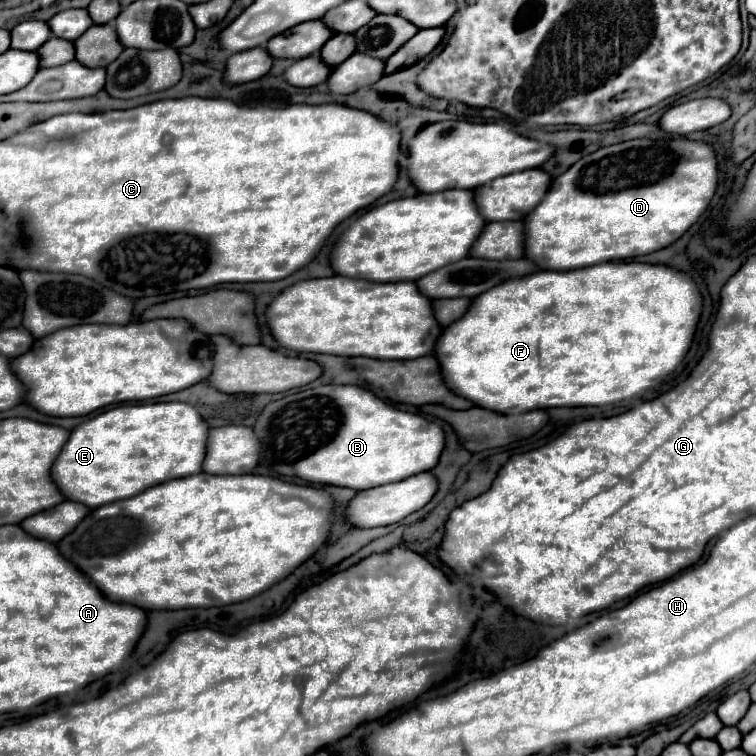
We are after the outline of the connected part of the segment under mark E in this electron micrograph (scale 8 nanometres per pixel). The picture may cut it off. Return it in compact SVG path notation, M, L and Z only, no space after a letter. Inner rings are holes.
M190 403L120 405L80 423L72 431L52 465L52 479L68 501L98 509L164 481L200 473L210 429Z

